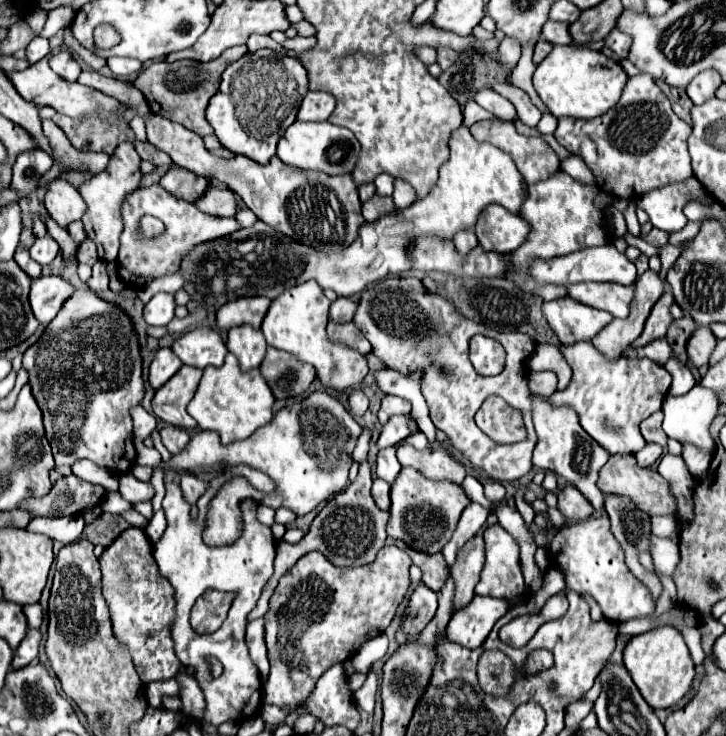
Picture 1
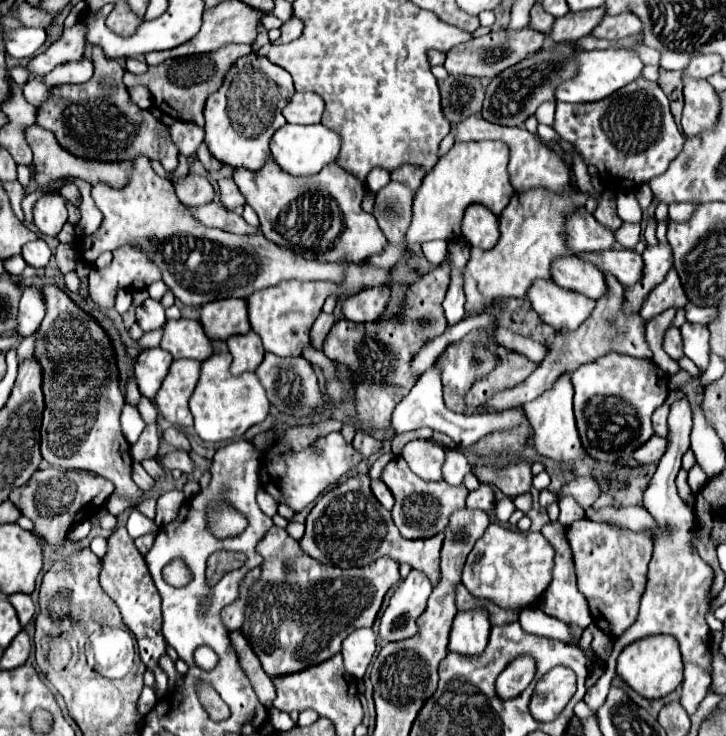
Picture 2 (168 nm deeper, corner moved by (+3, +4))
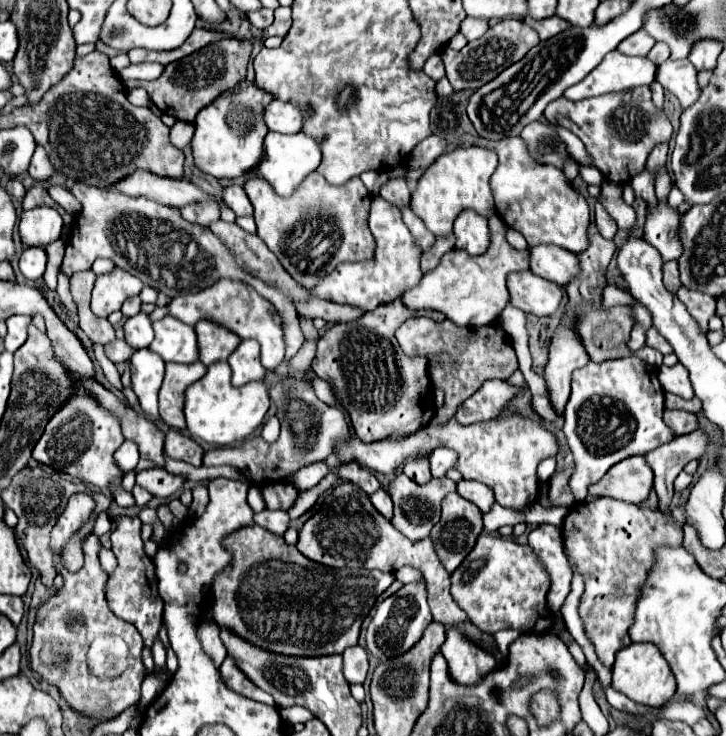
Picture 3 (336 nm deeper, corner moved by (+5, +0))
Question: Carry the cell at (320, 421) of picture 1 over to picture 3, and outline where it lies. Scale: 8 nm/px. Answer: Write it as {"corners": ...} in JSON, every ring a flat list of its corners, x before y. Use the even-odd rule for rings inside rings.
{"corners":[[509,417,509,419,493,419,483,423,473,423,463,427,455,419,449,421,449,425,431,429,421,427,417,433,411,433,409,437,393,439,393,441,379,441,379,443,363,443,357,435,349,435,335,443,335,455,341,463,361,463,365,467,371,467,379,473,391,475,407,457,415,457,417,453,429,453,435,447,451,447,459,453,457,469,465,479,481,481,487,487,493,489,495,499,503,507,511,509,523,509,527,505,533,505,539,497,539,481,537,481,537,465,539,461,553,457,557,453,557,441,555,435,549,433,541,423]]}

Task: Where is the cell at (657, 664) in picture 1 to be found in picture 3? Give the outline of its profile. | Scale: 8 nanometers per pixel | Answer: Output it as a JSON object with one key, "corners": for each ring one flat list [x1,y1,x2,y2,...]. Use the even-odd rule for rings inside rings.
{"corners":[[631,643,629,647,621,649,615,657,611,671,613,671,613,687,617,691,625,693,629,699,643,703,643,705,661,707,677,691,673,671,669,667,669,663,665,661,661,649,657,649,657,645,653,645,653,643]]}

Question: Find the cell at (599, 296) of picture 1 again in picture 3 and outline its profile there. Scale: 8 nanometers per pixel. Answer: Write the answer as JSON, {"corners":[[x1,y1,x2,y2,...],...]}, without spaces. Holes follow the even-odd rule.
{"corners":[[553,245,531,247,531,271,557,285,569,285,579,273,579,259,567,249]]}

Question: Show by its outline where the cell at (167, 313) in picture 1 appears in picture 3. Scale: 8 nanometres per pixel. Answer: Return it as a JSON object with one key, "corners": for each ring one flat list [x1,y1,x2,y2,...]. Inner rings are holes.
{"corners":[[143,311,129,317,127,323,125,323,125,339,135,349,149,347,151,341,153,341,153,321,151,321,151,317]]}

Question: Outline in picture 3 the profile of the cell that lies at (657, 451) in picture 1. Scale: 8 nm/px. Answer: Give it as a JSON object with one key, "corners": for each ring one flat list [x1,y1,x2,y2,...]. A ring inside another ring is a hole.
{"corners":[[693,431,673,441,659,445,657,449,645,455,647,465,655,473,655,491,659,495,659,509,669,511,669,503,673,497,673,481,683,471,683,467,699,459,707,449,707,437,701,431]]}

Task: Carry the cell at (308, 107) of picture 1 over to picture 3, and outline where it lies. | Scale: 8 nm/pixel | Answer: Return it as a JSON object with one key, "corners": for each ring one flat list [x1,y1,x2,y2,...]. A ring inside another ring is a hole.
{"corners":[[273,101,265,109,265,121,267,121,271,131,277,131,277,133,297,133,297,131,303,129,305,111,299,109,293,103]]}

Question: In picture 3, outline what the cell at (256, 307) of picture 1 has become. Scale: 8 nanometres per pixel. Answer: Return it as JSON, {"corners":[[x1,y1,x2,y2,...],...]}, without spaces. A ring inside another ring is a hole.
{"corners":[[201,319,195,325,195,331,199,331,197,333,199,353,205,365,211,365,215,361,225,361,229,353,233,353,233,349,241,343,239,335,235,335,233,331,211,319]]}

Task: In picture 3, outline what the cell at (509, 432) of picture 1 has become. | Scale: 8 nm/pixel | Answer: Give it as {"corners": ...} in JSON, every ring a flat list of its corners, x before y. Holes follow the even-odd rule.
{"corners":[[411,317,397,329,397,341,407,355,427,355,429,361,439,359,439,365,431,369,435,387,445,391,445,405,437,409,429,425,439,427,455,417,457,407,469,399,487,379,509,379,517,365,515,351,509,337,501,329,499,321,485,327,457,327,449,319,437,323,429,317]]}

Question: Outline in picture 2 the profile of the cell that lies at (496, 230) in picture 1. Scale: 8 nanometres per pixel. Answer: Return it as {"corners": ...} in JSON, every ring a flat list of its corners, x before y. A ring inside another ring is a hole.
{"corners":[[469,205,461,221,461,237,471,247,493,249,499,241,499,219,483,205]]}

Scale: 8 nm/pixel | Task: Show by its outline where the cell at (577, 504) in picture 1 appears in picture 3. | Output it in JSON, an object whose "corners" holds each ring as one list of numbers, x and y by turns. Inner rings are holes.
{"corners":[[637,455,613,465,613,469,605,473,605,477,589,485,589,495,595,499,611,497,639,505,649,497,651,487,653,487,653,471,645,463,645,459]]}

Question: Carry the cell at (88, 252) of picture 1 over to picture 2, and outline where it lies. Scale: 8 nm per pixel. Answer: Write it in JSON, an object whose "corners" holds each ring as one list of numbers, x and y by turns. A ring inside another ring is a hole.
{"corners":[[75,179,73,181,79,191,81,191,81,205,79,205,79,211,81,211,81,221,77,223,77,237,83,237,83,235,91,235,99,225,101,225,101,213,99,209,95,207,93,199,89,197,89,191,91,191,91,185,83,179]]}

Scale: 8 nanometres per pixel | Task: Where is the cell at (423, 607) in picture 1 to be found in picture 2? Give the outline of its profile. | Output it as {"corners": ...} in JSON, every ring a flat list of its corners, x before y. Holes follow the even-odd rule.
{"corners":[[411,569,409,577,399,583,381,615,379,639,383,643,403,641,417,633,417,617,425,611,433,591,431,581,423,571]]}

